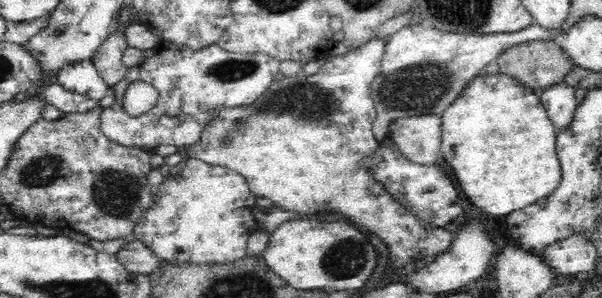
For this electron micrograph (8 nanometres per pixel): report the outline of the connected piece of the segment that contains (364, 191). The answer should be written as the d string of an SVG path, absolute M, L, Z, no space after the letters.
M390 35L372 37L358 48L332 56L314 76L301 73L296 73L294 77L284 76L278 82L272 82L252 105L236 108L218 106L212 118L202 127L199 140L184 146L190 158L235 170L245 178L254 196L268 199L282 211L299 216L334 214L338 215L338 221L364 226L388 248L385 274L392 268L398 270L412 258L420 256L430 260L435 255L444 254L454 238L454 230L425 224L418 216L408 212L374 173L368 171L364 162L368 156L376 156L380 146L373 132L378 115L371 98L370 84L379 75L388 42Z

